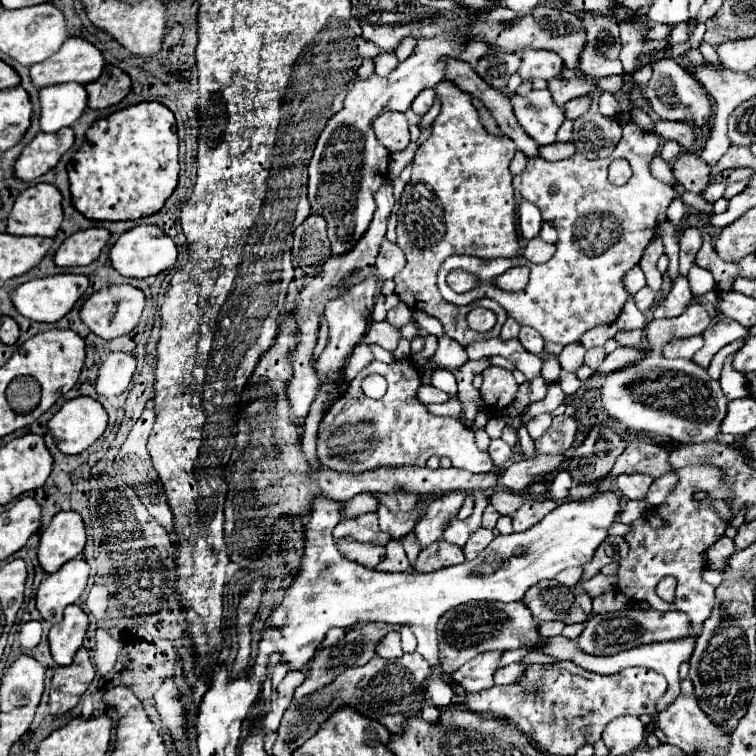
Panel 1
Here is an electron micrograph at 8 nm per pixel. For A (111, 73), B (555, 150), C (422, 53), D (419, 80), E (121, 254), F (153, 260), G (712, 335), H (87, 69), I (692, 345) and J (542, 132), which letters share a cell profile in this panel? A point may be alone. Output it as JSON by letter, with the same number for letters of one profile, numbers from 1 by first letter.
{"A":1,"B":2,"C":3,"D":3,"E":4,"F":4,"G":5,"H":6,"I":7,"J":8}

